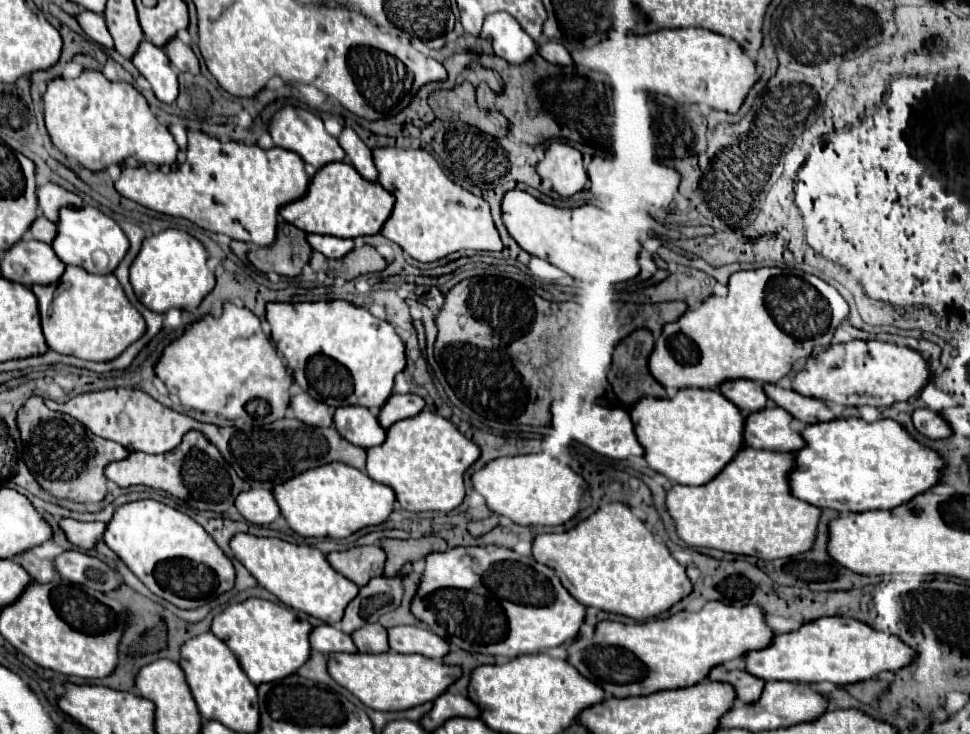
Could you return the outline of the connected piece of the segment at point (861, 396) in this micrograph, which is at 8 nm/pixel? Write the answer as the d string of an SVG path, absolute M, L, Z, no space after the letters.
M850 340L846 344L832 344L824 352L810 356L806 366L796 372L792 390L818 400L834 400L842 406L868 404L886 408L894 402L916 396L928 382L928 376L930 372L924 358L912 348L878 340Z

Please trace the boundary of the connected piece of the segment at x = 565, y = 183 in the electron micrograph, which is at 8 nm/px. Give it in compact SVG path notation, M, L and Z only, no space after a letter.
M554 140L546 148L546 156L536 166L540 178L550 178L552 188L562 196L572 196L580 192L588 180L582 166L582 154L560 140Z

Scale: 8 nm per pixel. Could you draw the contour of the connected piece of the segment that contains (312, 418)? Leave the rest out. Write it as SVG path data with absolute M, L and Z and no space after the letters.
M298 392L292 396L290 412L294 414L294 418L298 418L300 422L306 422L308 426L322 426L322 428L332 426L330 408L324 402L310 398L310 394L306 392Z

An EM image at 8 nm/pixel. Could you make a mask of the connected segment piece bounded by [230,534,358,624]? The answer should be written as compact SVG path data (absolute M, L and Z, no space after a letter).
M236 534L230 540L230 550L238 562L258 580L262 588L272 592L282 604L306 612L324 623L342 620L344 608L358 594L358 586L338 574L324 558L324 554L310 546L290 544L278 538L258 538L252 534Z

